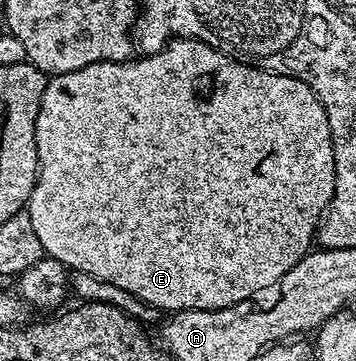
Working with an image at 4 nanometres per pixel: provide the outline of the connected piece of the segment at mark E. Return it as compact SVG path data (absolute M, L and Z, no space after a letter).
M173 38L162 48L144 53L142 56L144 58L135 56L126 62L94 62L77 72L65 72L48 77L47 87L41 96L41 108L37 112L35 121L39 175L27 201L25 213L29 216L29 220L33 220L33 228L37 231L37 240L41 240L44 255L55 258L62 266L67 267L68 271L88 273L97 280L109 281L110 284L115 284L117 287L125 289L126 292L133 293L145 304L156 306L162 312L229 308L233 304L253 296L253 292L261 292L261 288L269 288L269 284L281 280L281 276L285 276L285 272L289 272L289 268L293 268L293 264L297 264L312 249L317 238L320 221L335 195L335 153L329 132L329 116L325 112L321 100L317 100L317 96L309 88L309 84L291 78L287 74L277 74L269 70L260 70L257 66L248 66L247 63L239 62L237 59L229 57L228 54L222 54L220 50L209 44L198 42L196 38Z

